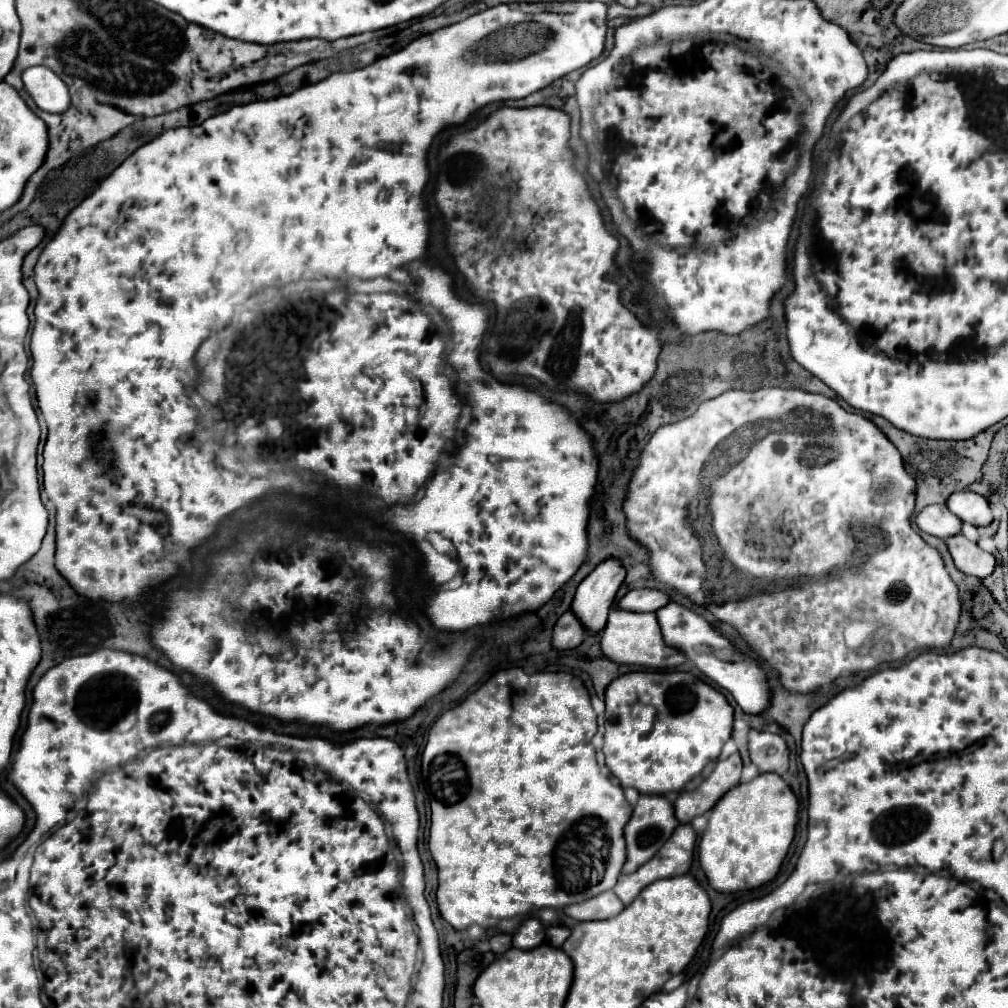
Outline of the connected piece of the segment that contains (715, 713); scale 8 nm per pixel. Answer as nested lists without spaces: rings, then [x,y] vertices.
[[[636,671],[613,680],[605,692],[607,722],[605,722],[605,764],[619,778],[623,788],[635,788],[641,794],[681,792],[689,780],[703,772],[709,762],[715,762],[723,744],[733,732],[733,708],[727,698],[713,686],[701,682],[689,672]]]

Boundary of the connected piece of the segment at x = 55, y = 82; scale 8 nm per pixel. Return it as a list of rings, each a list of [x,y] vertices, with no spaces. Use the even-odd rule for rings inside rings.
[[[33,66],[23,72],[25,90],[35,104],[51,114],[61,114],[71,106],[71,96],[61,78],[45,66]]]

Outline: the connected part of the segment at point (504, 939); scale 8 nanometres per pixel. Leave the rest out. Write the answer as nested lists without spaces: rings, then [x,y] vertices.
[[[495,934],[489,940],[489,944],[491,944],[491,950],[495,954],[503,954],[503,952],[507,952],[511,948],[511,936],[509,934]]]

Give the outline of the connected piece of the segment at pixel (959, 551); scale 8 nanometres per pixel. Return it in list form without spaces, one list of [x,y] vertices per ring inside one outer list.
[[[965,536],[949,538],[947,546],[949,546],[949,552],[955,560],[955,566],[961,572],[975,576],[979,580],[983,580],[995,572],[995,566],[997,566],[995,556],[989,552],[983,552],[975,542],[967,540]]]

